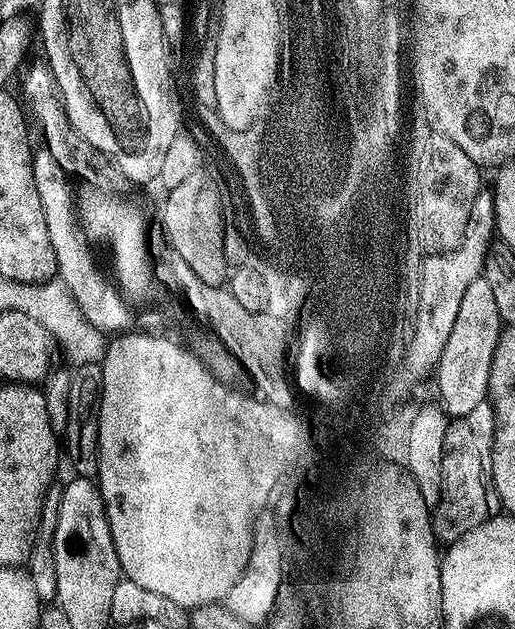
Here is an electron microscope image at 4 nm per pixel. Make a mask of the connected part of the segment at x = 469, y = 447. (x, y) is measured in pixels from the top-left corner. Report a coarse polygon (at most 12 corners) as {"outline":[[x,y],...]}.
{"outline":[[488,401],[450,419],[431,510],[440,543],[492,513]]}

